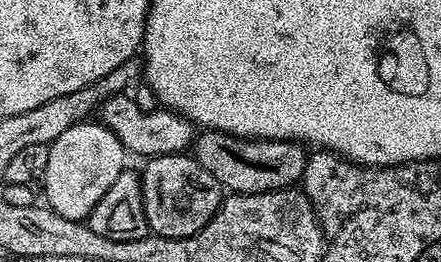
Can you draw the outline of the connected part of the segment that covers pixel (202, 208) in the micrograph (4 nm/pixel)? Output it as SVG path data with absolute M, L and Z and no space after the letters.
M188 153L179 154L154 154L148 159L145 171L140 171L141 191L143 192L143 208L145 209L145 219L150 231L159 236L171 236L172 238L182 238L191 236L199 232L215 216L215 212L221 207L223 197L223 187L203 168L196 160L196 157Z

